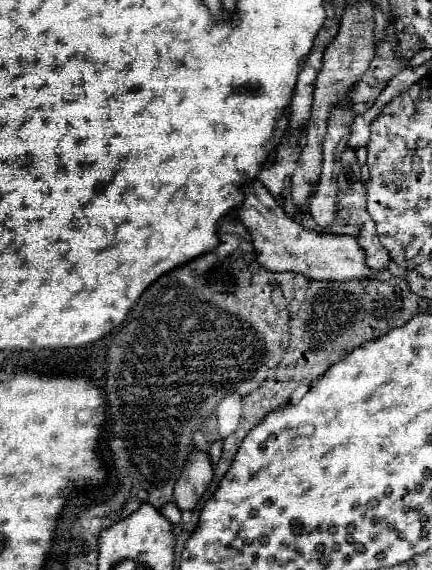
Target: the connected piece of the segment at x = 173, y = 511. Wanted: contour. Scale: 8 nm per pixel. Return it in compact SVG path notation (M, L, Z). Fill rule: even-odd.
M170 502L166 504L161 509L161 513L173 524L176 525L180 522L181 519L181 511L180 509L176 506L174 502Z

